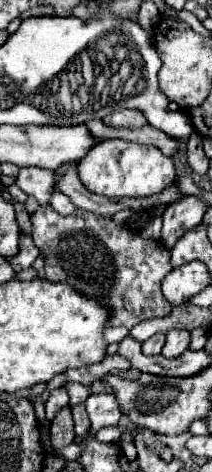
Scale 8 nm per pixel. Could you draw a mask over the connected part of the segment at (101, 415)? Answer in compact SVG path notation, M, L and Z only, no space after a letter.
M98 393L98 395L90 395L86 399L86 411L88 411L88 417L90 417L90 433L84 441L90 441L96 437L96 433L104 427L112 427L120 421L122 413L120 413L120 407L116 403L114 397L110 397L110 393Z

